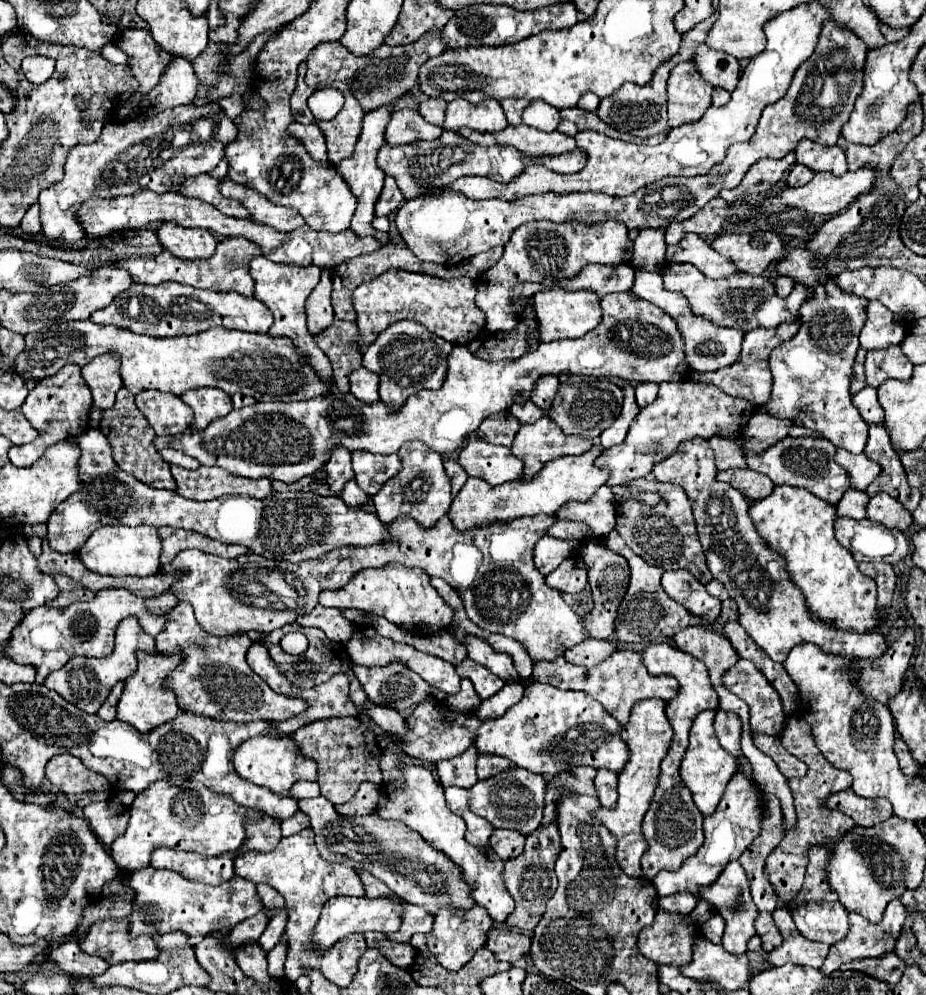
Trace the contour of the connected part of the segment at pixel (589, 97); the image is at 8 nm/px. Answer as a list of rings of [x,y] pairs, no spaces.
[[[584,93],[582,97],[580,97],[580,101],[578,101],[578,107],[580,109],[586,109],[586,111],[596,111],[598,109],[598,97],[594,95],[594,93]]]

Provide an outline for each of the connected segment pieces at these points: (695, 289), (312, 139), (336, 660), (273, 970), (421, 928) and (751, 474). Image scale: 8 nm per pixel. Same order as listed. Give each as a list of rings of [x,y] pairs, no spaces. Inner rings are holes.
[[[670,263],[660,267],[660,275],[664,279],[666,289],[682,293],[690,301],[690,307],[696,315],[704,315],[716,325],[734,327],[748,333],[750,329],[756,327],[774,329],[774,325],[782,325],[786,321],[798,321],[798,317],[786,309],[786,299],[776,295],[774,283],[768,277],[736,273],[724,279],[710,279],[704,277],[702,271],[694,269],[694,265],[670,265]]]
[[[294,121],[288,125],[288,133],[290,137],[298,137],[298,141],[302,141],[314,161],[326,161],[326,143],[322,131],[316,125],[302,125]]]
[[[290,623],[290,625],[286,625],[286,627],[282,627],[282,629],[276,629],[274,633],[268,633],[264,639],[260,639],[260,643],[266,645],[266,649],[268,649],[270,657],[274,659],[276,667],[280,669],[280,673],[282,673],[294,687],[314,687],[314,685],[320,685],[320,683],[324,683],[324,681],[328,681],[334,673],[346,673],[348,679],[350,679],[350,701],[352,701],[356,707],[362,707],[362,705],[366,703],[366,693],[362,691],[358,679],[354,677],[354,673],[352,673],[352,669],[350,669],[350,663],[348,663],[348,657],[346,657],[346,647],[344,647],[342,643],[330,641],[330,639],[322,633],[322,629],[302,627],[302,625],[298,625],[298,623]],[[290,631],[300,631],[300,633],[304,633],[304,635],[308,637],[308,643],[310,643],[310,645],[308,645],[306,655],[288,655],[288,653],[282,651],[280,639],[282,639],[282,635],[286,635],[286,633],[290,633]]]
[[[282,935],[282,939],[278,941],[278,945],[268,951],[268,973],[274,977],[274,979],[280,979],[284,977],[284,961],[286,961],[286,937]]]
[[[402,903],[402,925],[400,925],[400,929],[396,933],[390,933],[386,937],[390,941],[410,943],[410,937],[414,933],[430,933],[432,921],[434,921],[434,917],[428,911],[424,911],[422,907]]]
[[[748,467],[746,469],[720,471],[718,481],[726,481],[734,489],[738,489],[744,497],[748,497],[750,501],[760,501],[774,491],[774,483],[770,481],[770,477],[766,477],[758,471],[752,471]]]

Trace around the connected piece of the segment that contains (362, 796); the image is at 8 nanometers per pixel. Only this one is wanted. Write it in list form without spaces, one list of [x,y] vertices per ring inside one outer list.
[[[364,783],[362,787],[358,787],[350,803],[336,805],[336,811],[340,815],[368,815],[376,809],[378,799],[380,799],[380,787],[374,783]]]

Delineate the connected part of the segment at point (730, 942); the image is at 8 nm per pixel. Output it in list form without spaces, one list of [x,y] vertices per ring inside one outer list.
[[[732,861],[726,865],[726,869],[722,871],[722,875],[702,893],[702,899],[706,899],[708,903],[712,903],[714,907],[718,907],[718,913],[724,917],[726,921],[726,933],[722,939],[722,947],[730,953],[746,953],[746,943],[752,935],[756,935],[756,917],[758,917],[758,909],[750,897],[750,885],[748,885],[748,877],[744,867],[738,861]]]

